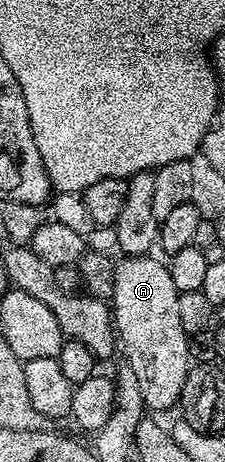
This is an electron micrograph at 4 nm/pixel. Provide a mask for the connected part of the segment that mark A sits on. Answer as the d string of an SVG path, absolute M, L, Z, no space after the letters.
M126 255L114 266L114 296L112 298L112 312L114 315L114 328L120 349L126 352L124 361L131 365L137 382L140 383L140 394L147 410L170 409L179 404L184 379L188 375L192 358L190 358L190 345L188 334L184 327L180 327L180 314L178 310L178 288L172 283L172 275L165 264L162 265L154 255Z

